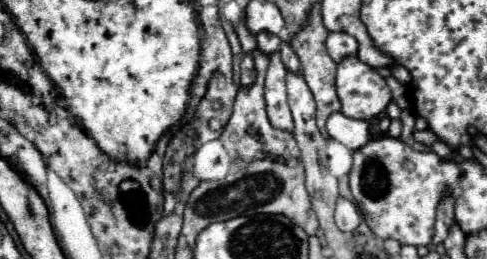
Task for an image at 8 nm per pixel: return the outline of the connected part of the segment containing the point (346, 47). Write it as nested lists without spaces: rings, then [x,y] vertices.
[[[331,32],[327,38],[327,50],[335,62],[341,62],[343,58],[357,54],[357,40],[345,32]]]

